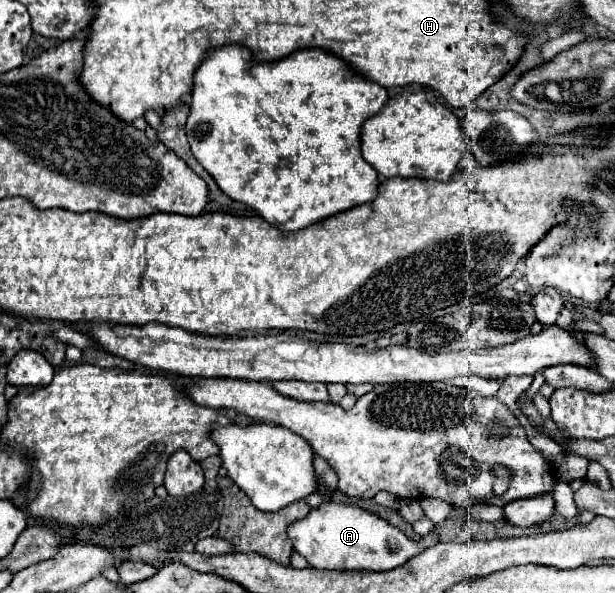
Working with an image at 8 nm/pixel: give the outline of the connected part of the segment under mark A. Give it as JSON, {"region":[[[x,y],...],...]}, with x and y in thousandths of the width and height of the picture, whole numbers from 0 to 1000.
{"region":[[[538,845],[506,858],[496,875],[473,882],[467,889],[467,902],[476,912],[480,929],[493,936],[506,956],[551,963],[636,963],[685,933],[685,926],[694,926],[714,912],[704,895],[681,912],[672,912],[652,892],[580,852]]]}

